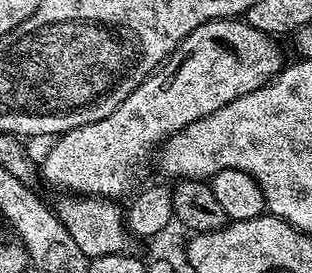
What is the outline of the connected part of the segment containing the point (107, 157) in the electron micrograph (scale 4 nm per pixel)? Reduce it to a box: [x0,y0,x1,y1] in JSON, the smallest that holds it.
[39,18,287,200]

